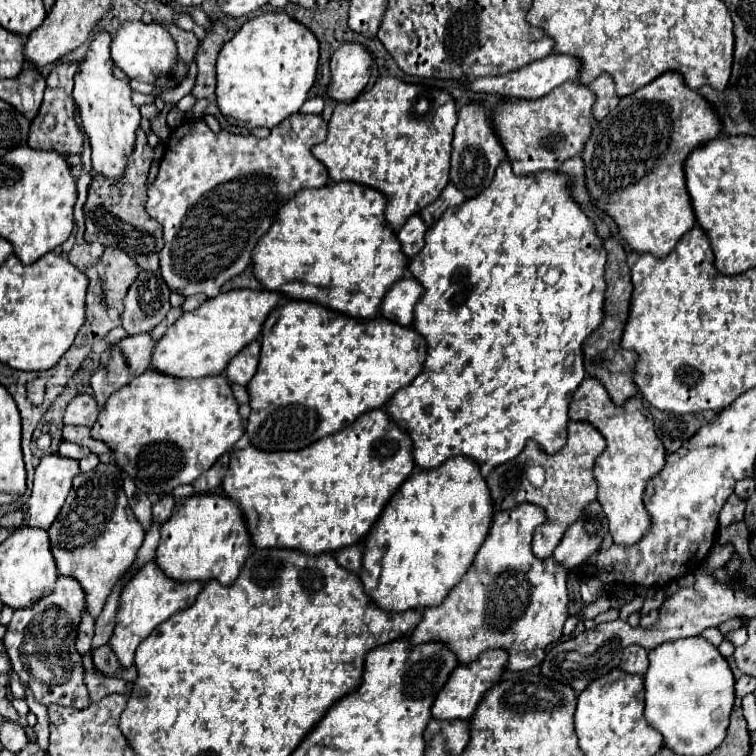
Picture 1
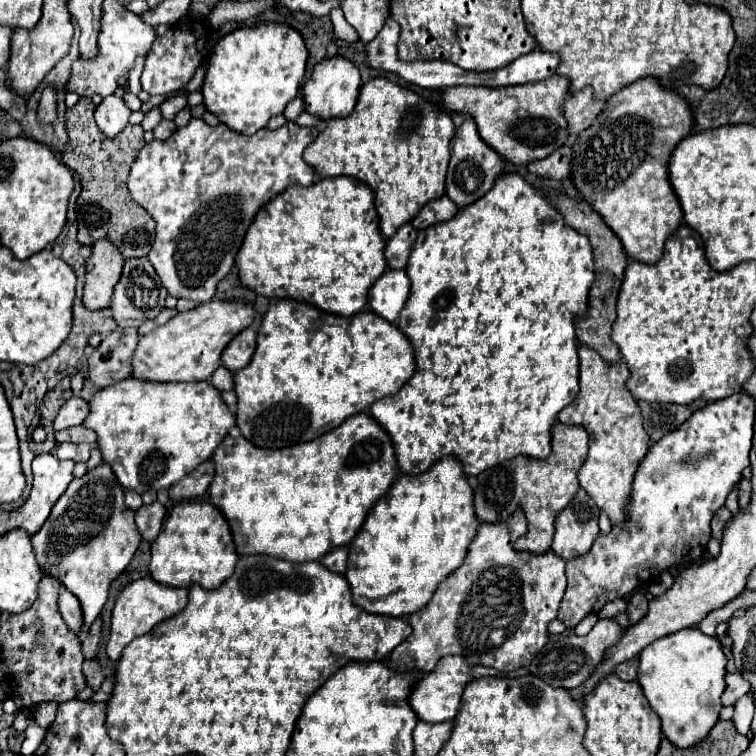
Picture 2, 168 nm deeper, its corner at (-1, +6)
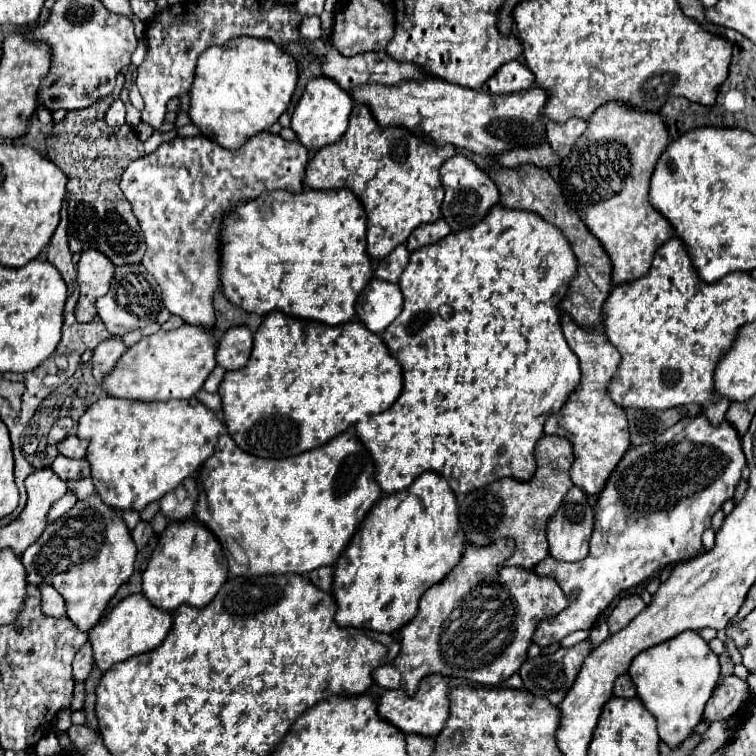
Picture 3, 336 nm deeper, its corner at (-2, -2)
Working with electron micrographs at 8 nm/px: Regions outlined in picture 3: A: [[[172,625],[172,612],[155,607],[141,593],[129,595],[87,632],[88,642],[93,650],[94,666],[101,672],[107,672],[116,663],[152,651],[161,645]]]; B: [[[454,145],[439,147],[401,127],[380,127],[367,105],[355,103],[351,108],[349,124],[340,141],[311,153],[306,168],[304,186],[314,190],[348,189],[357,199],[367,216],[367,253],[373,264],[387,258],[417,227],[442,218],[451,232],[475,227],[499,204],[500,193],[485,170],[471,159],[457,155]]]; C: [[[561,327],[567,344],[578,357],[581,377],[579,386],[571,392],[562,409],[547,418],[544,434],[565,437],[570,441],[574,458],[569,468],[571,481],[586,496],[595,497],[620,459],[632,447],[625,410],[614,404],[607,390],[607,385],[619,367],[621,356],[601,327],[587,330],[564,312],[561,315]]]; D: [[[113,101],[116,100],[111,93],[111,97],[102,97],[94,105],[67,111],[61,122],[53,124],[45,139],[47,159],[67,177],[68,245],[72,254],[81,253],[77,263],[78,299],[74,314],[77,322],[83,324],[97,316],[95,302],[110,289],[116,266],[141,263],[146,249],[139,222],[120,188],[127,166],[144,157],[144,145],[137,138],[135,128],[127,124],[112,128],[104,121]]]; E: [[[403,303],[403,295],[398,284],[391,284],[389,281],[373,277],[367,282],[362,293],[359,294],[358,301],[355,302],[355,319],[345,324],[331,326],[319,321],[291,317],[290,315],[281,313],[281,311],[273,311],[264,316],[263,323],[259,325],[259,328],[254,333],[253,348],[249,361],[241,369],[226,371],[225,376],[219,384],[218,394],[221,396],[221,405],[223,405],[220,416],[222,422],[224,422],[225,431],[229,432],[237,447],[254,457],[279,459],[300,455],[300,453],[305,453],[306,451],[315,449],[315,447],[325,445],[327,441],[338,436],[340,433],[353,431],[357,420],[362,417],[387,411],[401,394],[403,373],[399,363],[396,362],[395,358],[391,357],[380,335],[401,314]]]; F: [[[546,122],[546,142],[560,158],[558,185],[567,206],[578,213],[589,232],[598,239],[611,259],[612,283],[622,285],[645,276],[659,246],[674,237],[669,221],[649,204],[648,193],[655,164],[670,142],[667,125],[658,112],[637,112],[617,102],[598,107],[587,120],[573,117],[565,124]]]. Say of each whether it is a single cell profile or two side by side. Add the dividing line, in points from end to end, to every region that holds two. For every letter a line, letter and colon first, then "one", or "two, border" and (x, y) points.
A: one
B: two, border (455, 154), (439, 168), (439, 179), (444, 191), (440, 205), (442, 217)
C: one
D: two, border (80, 252), (94, 248), (102, 252), (115, 266)
E: two, border (355, 319), (357, 318), (372, 332), (379, 335)
F: two, border (586, 120), (586, 128), (582, 135), (574, 143), (568, 155), (560, 160)

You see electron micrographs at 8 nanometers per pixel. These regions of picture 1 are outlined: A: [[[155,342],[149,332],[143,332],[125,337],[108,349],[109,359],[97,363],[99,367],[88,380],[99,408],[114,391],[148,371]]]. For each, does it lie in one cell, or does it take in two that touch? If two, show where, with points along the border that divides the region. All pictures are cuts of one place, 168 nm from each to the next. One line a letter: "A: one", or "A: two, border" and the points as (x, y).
A: one

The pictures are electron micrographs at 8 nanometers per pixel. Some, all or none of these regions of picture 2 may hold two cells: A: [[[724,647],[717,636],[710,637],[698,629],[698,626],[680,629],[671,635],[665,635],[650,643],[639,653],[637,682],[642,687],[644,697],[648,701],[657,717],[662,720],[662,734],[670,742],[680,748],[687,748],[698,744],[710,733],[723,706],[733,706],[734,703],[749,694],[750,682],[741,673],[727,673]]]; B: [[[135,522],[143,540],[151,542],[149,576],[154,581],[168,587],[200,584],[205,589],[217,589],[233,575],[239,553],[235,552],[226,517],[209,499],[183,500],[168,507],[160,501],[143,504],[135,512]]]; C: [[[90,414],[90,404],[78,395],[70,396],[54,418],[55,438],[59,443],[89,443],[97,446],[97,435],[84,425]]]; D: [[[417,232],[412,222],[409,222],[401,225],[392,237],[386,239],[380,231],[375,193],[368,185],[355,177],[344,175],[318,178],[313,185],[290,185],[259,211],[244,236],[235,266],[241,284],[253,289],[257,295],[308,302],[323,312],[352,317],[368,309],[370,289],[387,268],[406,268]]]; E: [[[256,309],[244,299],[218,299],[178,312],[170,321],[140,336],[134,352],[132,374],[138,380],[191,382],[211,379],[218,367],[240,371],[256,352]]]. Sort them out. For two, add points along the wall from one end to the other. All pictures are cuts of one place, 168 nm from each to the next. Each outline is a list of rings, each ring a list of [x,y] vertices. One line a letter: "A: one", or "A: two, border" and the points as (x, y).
A: two, border (727, 673), (725, 675), (725, 688), (720, 697), (722, 706)
B: two, border (168, 507), (159, 532), (151, 542)
C: two, border (83, 424), (75, 424), (56, 431)
D: two, border (387, 239), (384, 245), (387, 267)
E: two, border (255, 325), (244, 328), (223, 349), (220, 356), (221, 365)

